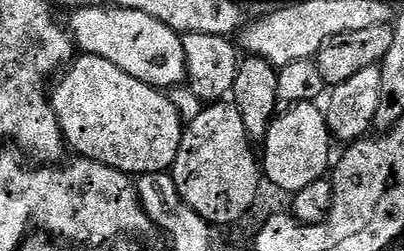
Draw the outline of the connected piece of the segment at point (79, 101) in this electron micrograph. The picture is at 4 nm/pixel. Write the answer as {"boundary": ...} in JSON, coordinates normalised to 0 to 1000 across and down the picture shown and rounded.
{"boundary":[[[210,211],[196,215],[151,287],[141,327],[121,367],[124,414],[144,470],[153,542],[186,622],[233,633],[324,705],[418,685],[428,669],[450,574],[455,470],[450,474],[448,450],[441,446],[438,418],[411,382],[418,375],[307,291],[307,275],[277,259],[277,243],[257,243],[257,227]]]}

